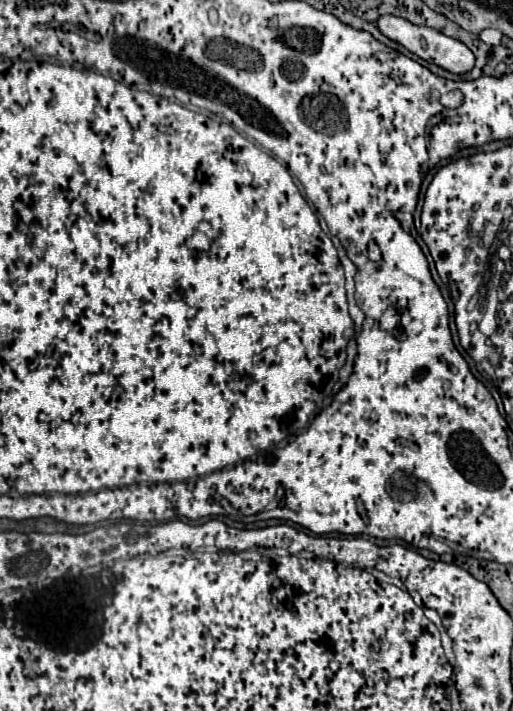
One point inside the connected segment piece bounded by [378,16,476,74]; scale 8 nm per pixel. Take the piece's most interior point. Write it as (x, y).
(452, 55)

